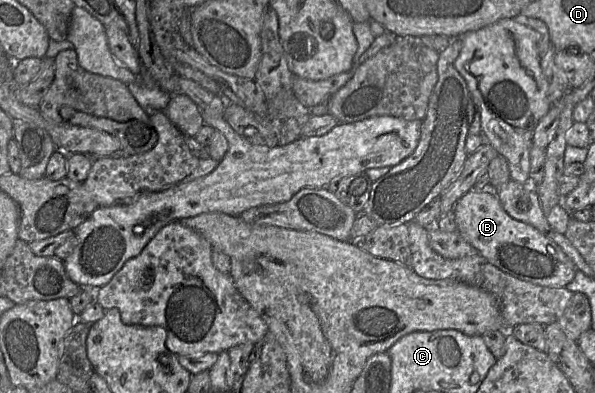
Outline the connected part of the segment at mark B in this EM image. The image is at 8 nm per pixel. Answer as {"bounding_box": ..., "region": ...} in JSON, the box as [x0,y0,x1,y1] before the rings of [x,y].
{"bounding_box":[454,190,577,287],"region":[[[470,190],[454,205],[457,231],[477,252],[503,272],[545,287],[565,287],[577,268],[564,251],[533,226],[512,218],[492,190]]]}

